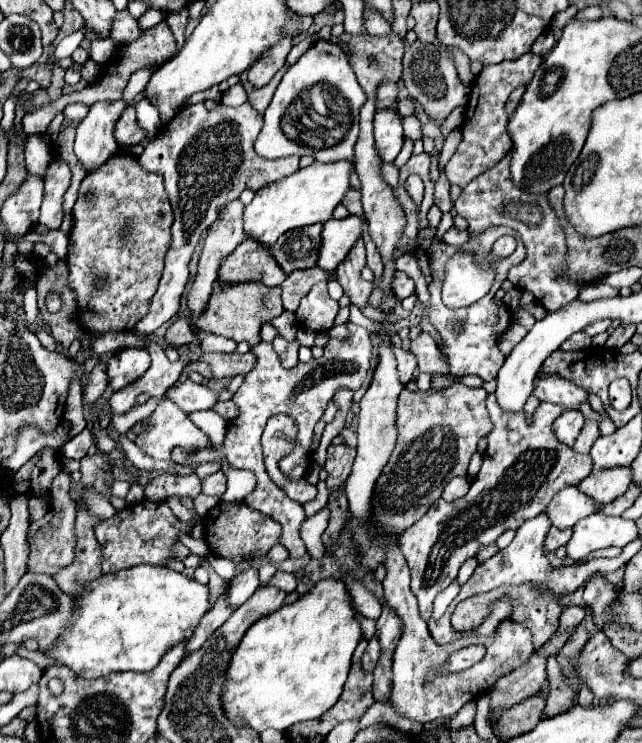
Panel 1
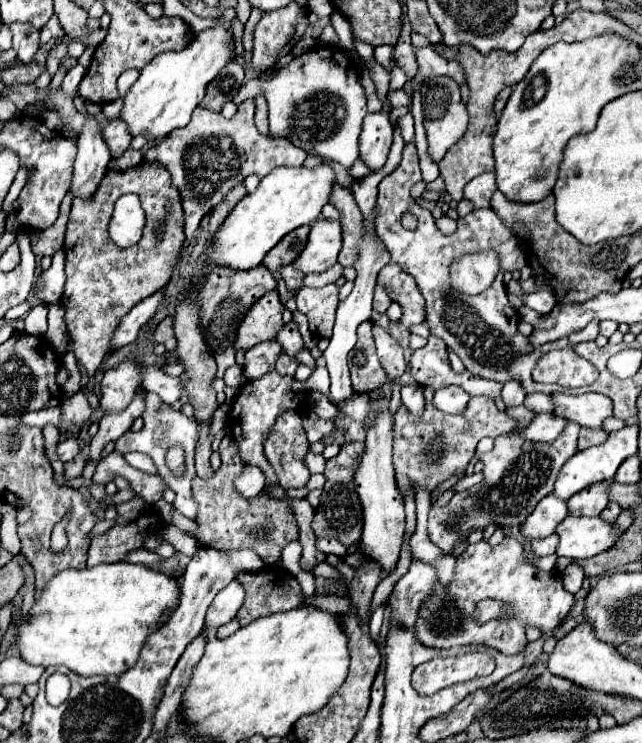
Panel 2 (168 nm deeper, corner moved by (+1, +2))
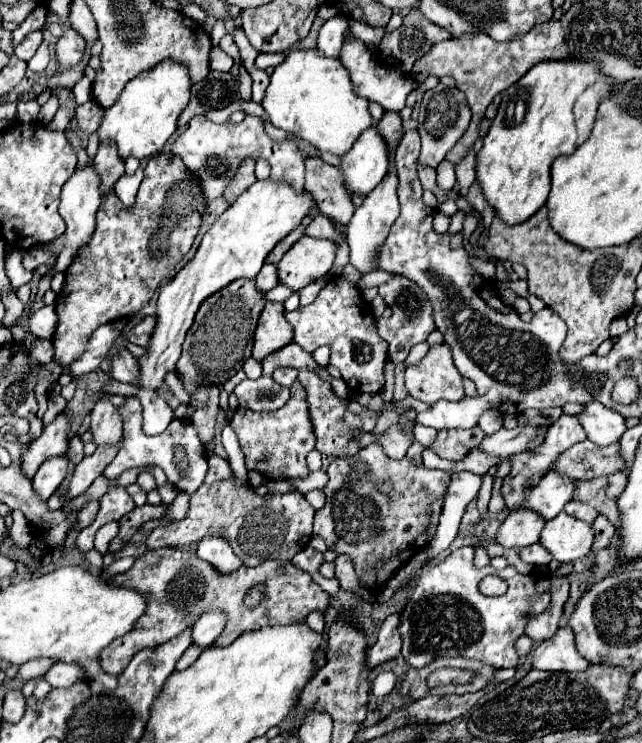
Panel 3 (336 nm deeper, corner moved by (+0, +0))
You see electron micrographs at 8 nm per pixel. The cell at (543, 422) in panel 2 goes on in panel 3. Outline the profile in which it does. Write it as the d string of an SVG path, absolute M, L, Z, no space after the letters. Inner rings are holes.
M516 427L516 429L500 429L494 435L486 435L480 443L480 451L492 455L492 457L508 457L514 453L526 451L526 445L530 439L534 439L536 427Z

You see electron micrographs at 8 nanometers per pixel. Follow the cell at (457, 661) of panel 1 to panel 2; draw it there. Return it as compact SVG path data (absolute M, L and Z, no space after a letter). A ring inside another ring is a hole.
M471 651L457 657L434 658L419 665L412 673L411 683L418 694L429 696L455 683L486 677L493 669L495 661L491 655Z

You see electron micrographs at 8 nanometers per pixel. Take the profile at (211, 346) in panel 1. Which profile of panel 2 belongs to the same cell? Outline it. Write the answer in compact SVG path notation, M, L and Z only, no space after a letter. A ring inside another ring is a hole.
M233 345L217 351L215 353L215 361L217 361L217 377L223 377L225 369L235 365L235 349L233 349Z

